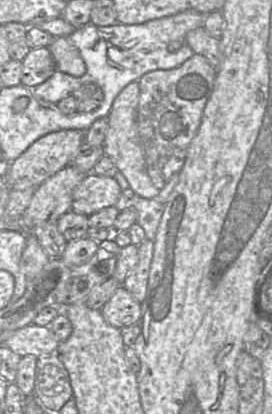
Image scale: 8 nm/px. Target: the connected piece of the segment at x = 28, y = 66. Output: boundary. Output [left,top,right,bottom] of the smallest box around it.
[21,47,56,87]

